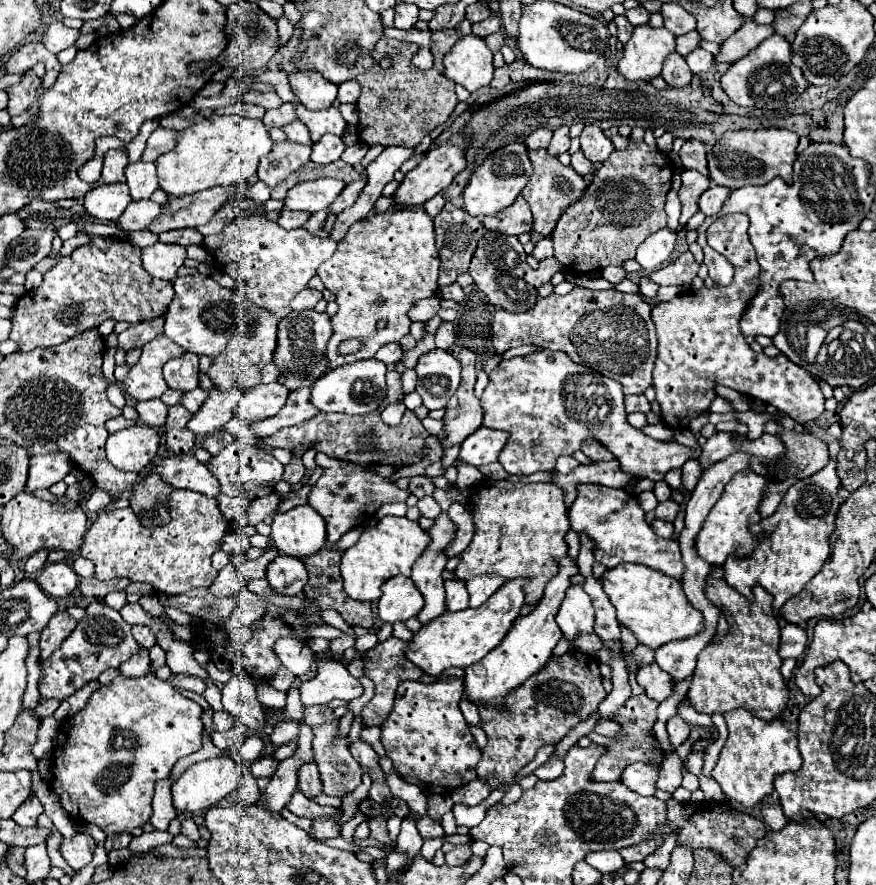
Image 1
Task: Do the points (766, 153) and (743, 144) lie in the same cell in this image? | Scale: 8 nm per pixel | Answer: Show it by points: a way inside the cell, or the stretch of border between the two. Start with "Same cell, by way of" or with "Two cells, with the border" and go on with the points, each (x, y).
Same cell, by way of (754, 152)

